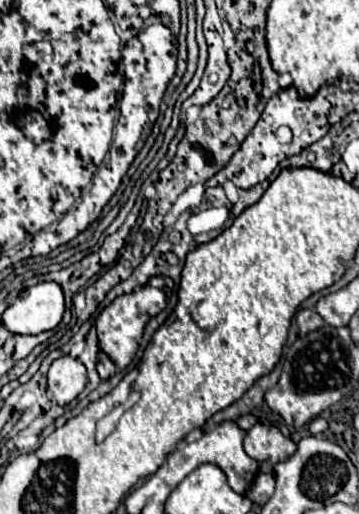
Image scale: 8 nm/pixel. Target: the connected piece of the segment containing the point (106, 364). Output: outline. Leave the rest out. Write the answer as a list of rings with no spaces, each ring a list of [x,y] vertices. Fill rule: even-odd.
[[[99,352],[99,362],[97,362],[97,372],[99,372],[99,378],[101,380],[107,380],[107,378],[111,378],[113,374],[115,374],[115,364],[103,354],[103,352]]]

